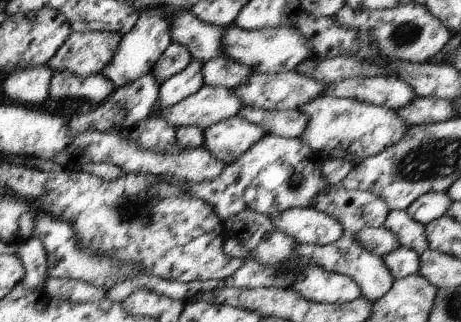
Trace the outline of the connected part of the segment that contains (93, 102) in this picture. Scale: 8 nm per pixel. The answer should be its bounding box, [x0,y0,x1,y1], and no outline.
[48,70,113,108]

